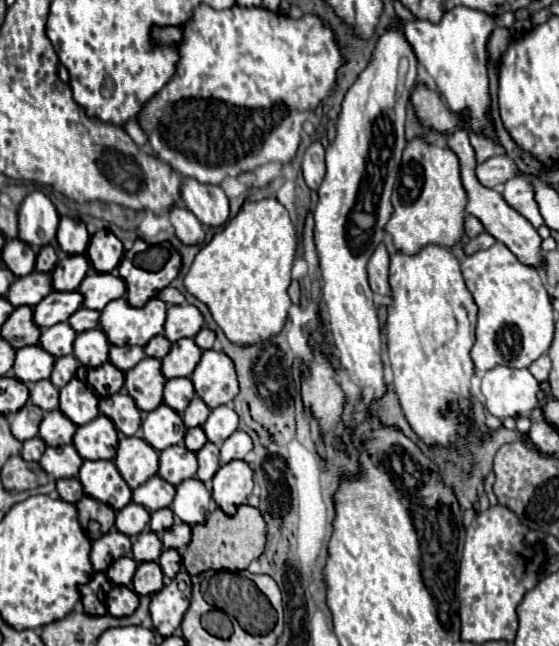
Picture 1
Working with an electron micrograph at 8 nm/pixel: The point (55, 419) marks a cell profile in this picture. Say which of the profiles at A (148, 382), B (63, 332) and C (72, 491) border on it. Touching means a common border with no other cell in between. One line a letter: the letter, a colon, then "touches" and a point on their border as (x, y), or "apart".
A: apart
B: apart
C: apart

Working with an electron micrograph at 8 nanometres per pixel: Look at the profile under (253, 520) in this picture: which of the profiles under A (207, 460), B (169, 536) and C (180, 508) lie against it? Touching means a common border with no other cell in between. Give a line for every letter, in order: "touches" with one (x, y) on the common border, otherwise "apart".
A: apart
B: touches (189, 540)
C: touches (201, 523)

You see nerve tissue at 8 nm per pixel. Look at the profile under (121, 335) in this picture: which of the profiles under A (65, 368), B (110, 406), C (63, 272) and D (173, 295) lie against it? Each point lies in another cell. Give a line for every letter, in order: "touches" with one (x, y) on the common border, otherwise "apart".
A: apart
B: apart
C: apart
D: touches (162, 300)

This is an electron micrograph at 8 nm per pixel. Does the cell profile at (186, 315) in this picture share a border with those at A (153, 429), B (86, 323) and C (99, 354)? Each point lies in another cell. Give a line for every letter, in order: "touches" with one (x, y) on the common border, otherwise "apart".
A: apart
B: apart
C: apart

